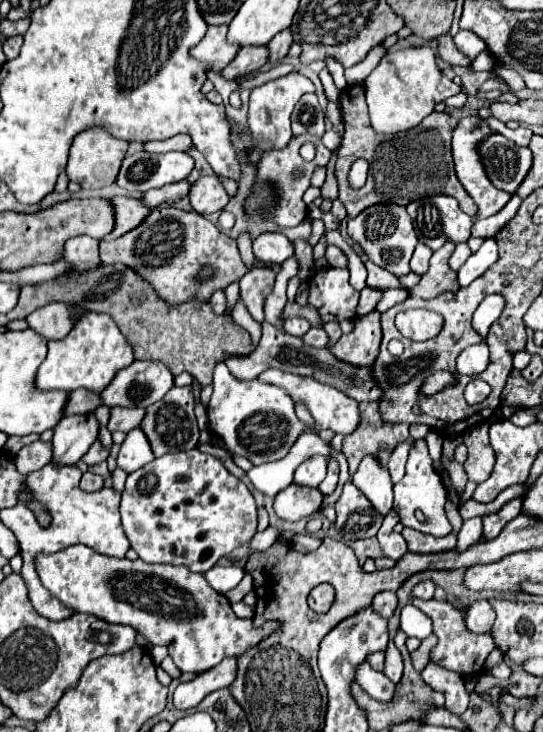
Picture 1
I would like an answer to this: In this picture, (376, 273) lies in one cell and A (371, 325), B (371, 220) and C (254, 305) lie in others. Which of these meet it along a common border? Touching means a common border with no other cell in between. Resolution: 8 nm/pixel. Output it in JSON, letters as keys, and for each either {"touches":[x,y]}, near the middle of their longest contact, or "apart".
{"A":"apart","B":{"touches":[383,268]},"C":"apart"}

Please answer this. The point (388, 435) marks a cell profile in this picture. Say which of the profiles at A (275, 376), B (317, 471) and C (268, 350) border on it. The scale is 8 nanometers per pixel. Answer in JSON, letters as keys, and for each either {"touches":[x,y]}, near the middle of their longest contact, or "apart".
{"A":{"touches":[359,422]},"B":"apart","C":{"touches":[368,400]}}

